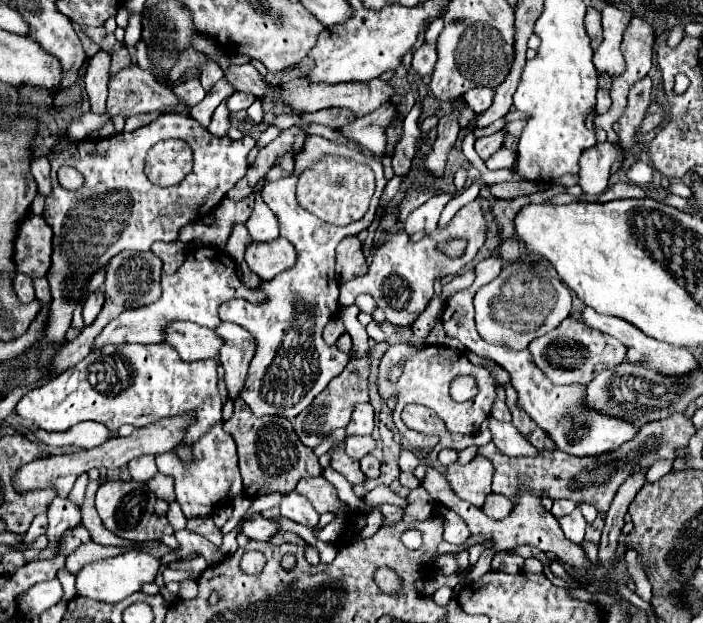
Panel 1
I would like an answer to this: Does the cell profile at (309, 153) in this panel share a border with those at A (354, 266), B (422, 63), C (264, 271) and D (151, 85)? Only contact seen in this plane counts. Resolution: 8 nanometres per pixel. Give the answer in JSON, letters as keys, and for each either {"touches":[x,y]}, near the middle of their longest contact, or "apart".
{"A":{"touches":[335,256]},"B":"apart","C":{"touches":[289,267]},"D":"apart"}

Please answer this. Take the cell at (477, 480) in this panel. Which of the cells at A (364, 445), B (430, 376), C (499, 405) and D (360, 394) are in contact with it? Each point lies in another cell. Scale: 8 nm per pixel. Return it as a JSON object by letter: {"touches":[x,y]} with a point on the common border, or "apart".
{"A":"apart","B":"apart","C":"apart","D":"apart"}

